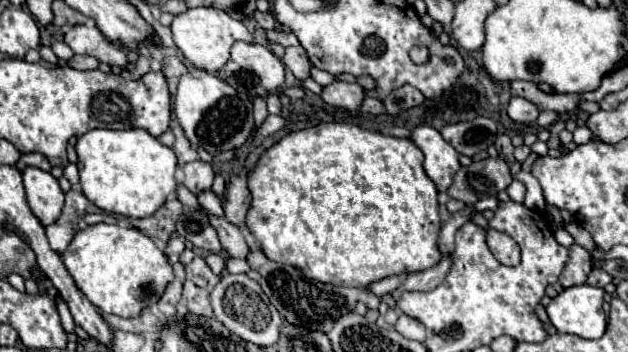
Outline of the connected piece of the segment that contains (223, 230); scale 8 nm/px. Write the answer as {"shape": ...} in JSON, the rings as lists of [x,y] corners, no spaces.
{"shape":[[[207,214],[207,218],[211,220],[211,226],[217,230],[219,240],[221,240],[223,248],[227,250],[227,254],[233,258],[245,258],[249,252],[249,246],[245,242],[241,230],[235,224],[231,224],[227,218],[213,216],[213,214]]]}

